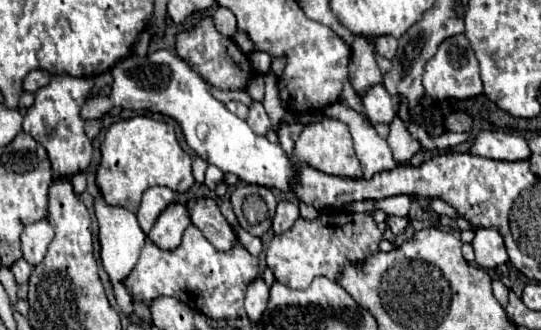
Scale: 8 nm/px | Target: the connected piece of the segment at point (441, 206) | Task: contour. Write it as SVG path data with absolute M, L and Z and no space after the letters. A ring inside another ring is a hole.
M429 198L429 206L431 210L435 210L439 216L449 216L449 218L457 218L457 212L453 206L449 206L447 202L439 200L439 198Z

